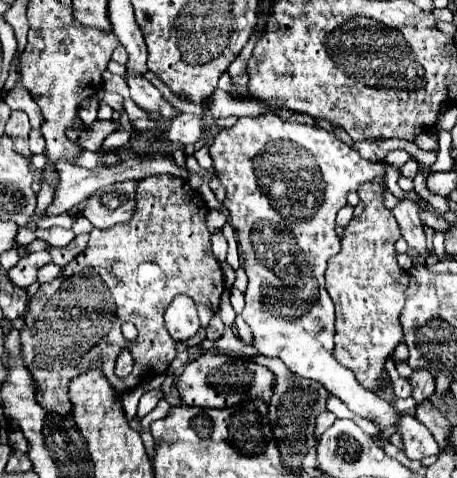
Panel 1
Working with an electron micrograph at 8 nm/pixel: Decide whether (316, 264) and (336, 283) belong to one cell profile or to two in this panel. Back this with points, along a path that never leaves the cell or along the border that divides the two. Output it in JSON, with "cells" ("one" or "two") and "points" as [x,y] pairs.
{"cells":"two","points":[[340,238],[341,251],[328,261],[328,268],[325,272],[325,288],[335,307],[336,334],[334,337],[334,355],[341,363]]}

